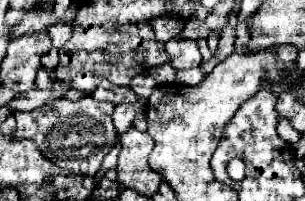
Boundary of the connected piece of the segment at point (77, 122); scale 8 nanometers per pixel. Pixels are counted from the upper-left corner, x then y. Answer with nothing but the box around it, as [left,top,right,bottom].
[16,96,118,176]

